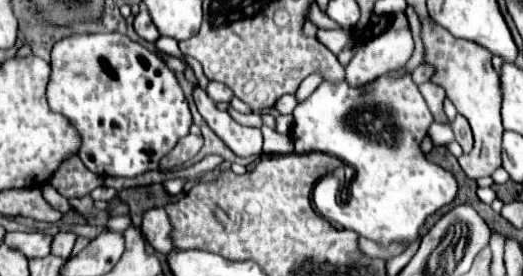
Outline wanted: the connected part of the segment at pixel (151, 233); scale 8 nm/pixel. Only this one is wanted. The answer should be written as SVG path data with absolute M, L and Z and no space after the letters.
M151 209L151 211L143 213L141 229L155 251L167 255L173 249L177 249L173 243L173 235L171 235L173 225L171 225L171 219L165 213L165 209Z

